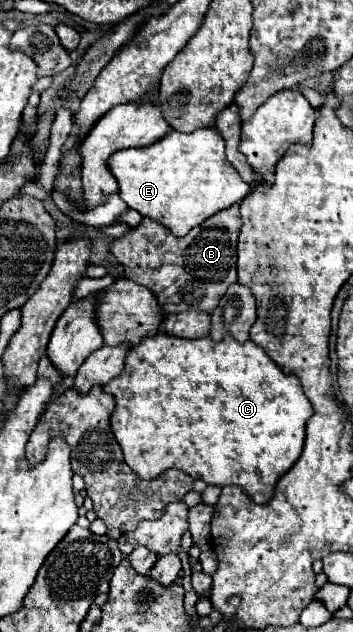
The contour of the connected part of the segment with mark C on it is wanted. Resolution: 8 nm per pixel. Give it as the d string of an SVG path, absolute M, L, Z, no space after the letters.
M158 333L146 341L140 341L138 345L130 347L128 355L126 355L126 363L124 363L124 371L114 377L110 383L106 383L102 387L106 393L112 393L116 399L116 409L110 417L110 425L112 425L112 433L116 437L116 441L122 447L124 453L124 461L130 465L130 469L134 473L138 473L138 477L142 479L152 479L158 477L162 471L174 467L180 469L184 473L188 473L192 479L202 479L208 485L236 485L240 487L254 503L264 503L272 497L274 485L276 481L298 461L302 449L304 449L304 427L308 423L308 419L312 417L312 405L308 401L308 397L302 391L302 385L298 381L298 377L292 379L292 375L286 375L282 371L282 367L278 363L274 363L270 359L270 355L266 355L266 351L256 345L254 341L246 341L246 343L238 343L234 341L234 337L224 337L222 341L214 343L210 337L204 339L180 339L180 337L170 337L166 333Z

